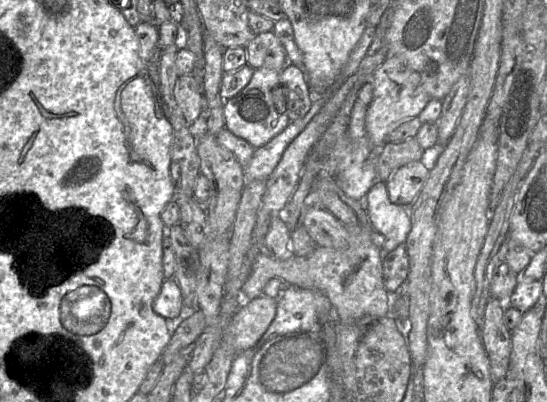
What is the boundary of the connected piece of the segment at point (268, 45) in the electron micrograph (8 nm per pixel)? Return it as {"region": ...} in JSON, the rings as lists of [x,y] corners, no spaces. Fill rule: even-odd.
{"region":[[[273,31],[257,34],[245,47],[247,65],[253,69],[281,71],[287,64],[285,49]]]}

